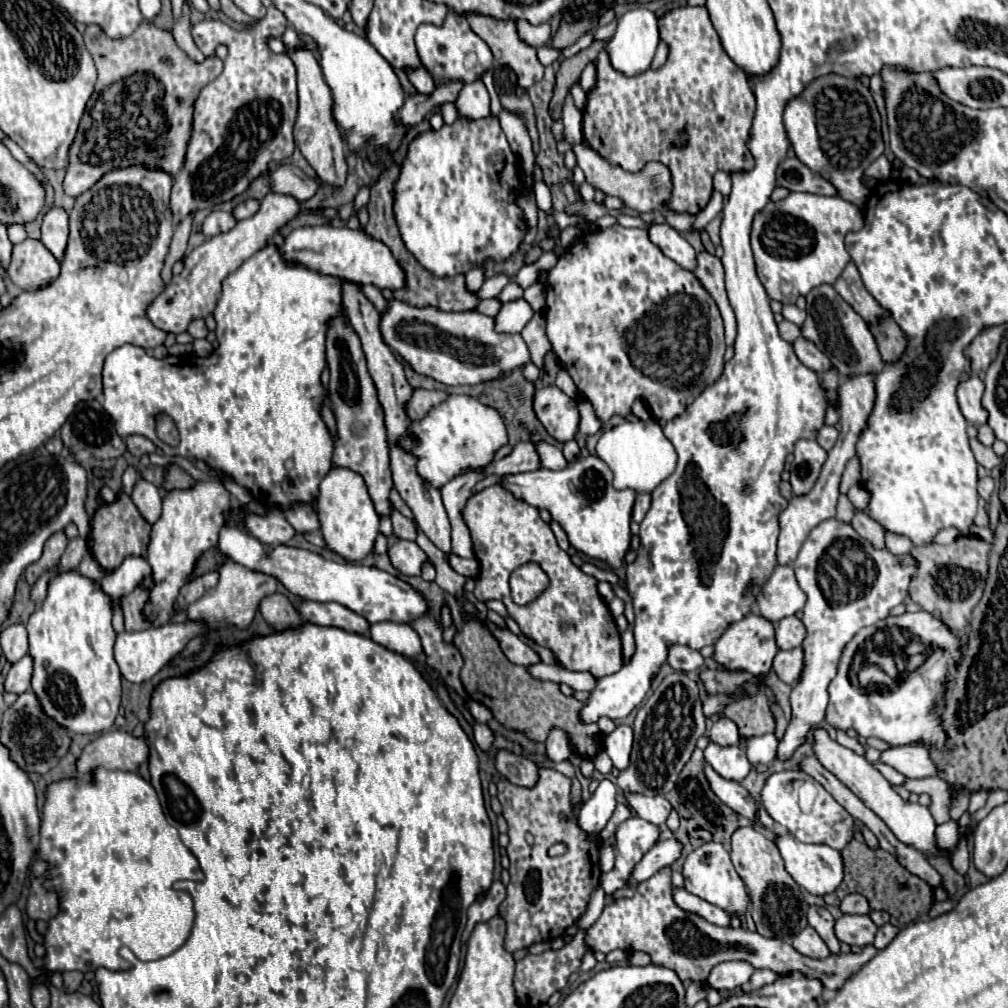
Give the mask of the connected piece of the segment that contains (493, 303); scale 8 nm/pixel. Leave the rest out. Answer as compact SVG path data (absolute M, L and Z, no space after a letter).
M488 298L488 300L482 300L476 310L482 314L488 314L488 316L496 316L500 312L500 308L502 308L502 302L498 298Z

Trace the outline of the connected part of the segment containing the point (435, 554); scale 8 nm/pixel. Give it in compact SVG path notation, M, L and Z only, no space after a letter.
M416 528L416 532L418 532L416 544L428 554L430 562L432 562L434 568L436 568L436 584L438 584L444 592L454 594L456 598L462 598L462 586L464 586L466 578L460 576L460 574L456 574L456 572L448 566L448 562L444 560L442 552L426 538L426 534L424 534L420 528Z

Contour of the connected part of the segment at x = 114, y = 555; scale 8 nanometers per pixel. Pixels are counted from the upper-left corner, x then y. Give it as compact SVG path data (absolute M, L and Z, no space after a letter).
M118 494L116 502L100 506L96 510L94 518L92 518L92 530L90 530L90 536L88 536L90 554L96 558L96 562L106 572L114 572L124 562L124 558L128 558L128 556L142 556L142 558L146 558L150 532L152 532L150 524L140 516L140 512L136 510L136 506L130 500L130 496Z

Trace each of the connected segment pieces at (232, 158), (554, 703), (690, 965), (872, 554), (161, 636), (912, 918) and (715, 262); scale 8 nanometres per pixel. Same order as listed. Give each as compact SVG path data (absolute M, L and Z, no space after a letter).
M270 6L268 14L262 20L248 24L244 30L230 30L230 26L224 26L224 22L220 20L202 20L198 24L192 24L192 38L196 46L200 40L200 50L214 52L216 46L224 44L228 48L228 56L224 60L222 74L202 88L194 106L194 132L188 144L186 162L184 168L176 174L170 194L170 208L176 222L184 220L190 212L206 208L212 210L216 204L230 202L232 198L246 192L252 180L266 174L272 162L282 162L292 156L296 148L292 130L298 110L296 68L286 54L276 54L268 46L268 38L278 38L284 34L284 30L286 18L284 14L280 14L280 10L276 10L276 6Z
M480 620L464 624L464 628L454 636L454 646L464 656L464 668L460 672L460 682L464 690L470 694L470 698L490 708L494 718L506 730L518 730L526 734L532 742L544 742L552 728L560 728L570 738L570 746L576 756L580 756L582 760L592 760L598 754L604 742L604 734L600 732L598 724L586 726L578 720L578 710L582 708L582 702L564 696L554 682L534 680L526 672L526 666L510 664L508 658L502 654L496 638L488 632L484 624L480 624Z
M662 868L650 880L642 882L636 888L634 898L620 898L606 904L602 916L596 924L588 928L586 944L592 950L600 950L608 954L610 950L640 950L652 958L652 964L670 968L678 974L682 982L704 982L710 970L728 960L744 960L752 964L756 970L768 968L780 976L800 972L808 978L816 978L828 990L838 990L848 976L858 972L868 960L876 956L876 948L872 944L864 946L860 954L832 954L824 960L814 960L796 952L790 944L778 938L764 938L758 932L742 930L742 928L720 928L704 918L680 910L672 900L672 882L670 868Z
M836 518L824 520L812 528L798 552L798 558L792 562L796 580L808 596L802 618L806 626L806 638L802 644L804 672L790 694L792 720L778 744L778 760L790 760L808 740L808 734L824 722L828 684L836 676L842 648L860 628L884 620L894 606L906 600L908 584L916 568L914 564L916 562L910 556L894 556L886 548L874 550L850 524L838 522Z
M190 620L180 622L180 624L164 624L164 626L156 626L156 628L148 628L148 630L140 630L140 632L120 632L116 638L116 646L114 646L114 656L118 662L118 668L124 676L124 680L132 682L132 684L142 684L146 680L150 680L154 674L158 674L184 646L190 638L194 638L196 634L202 632L200 624L194 624Z
M842 854L844 858L844 880L842 884L824 896L826 904L840 906L842 898L850 892L858 892L868 898L872 910L884 910L890 914L890 924L904 928L916 922L920 916L926 918L934 904L934 888L924 880L906 872L892 854Z
M700 252L696 276L700 278L702 286L710 292L710 296L716 300L716 304L722 312L722 318L724 318L724 326L726 326L726 346L732 346L732 342L736 338L736 320L732 318L732 306L728 304L728 298L726 298L724 266L722 266L720 258L716 258L708 252Z

